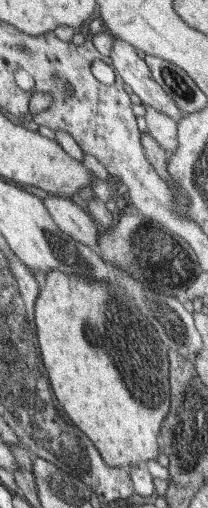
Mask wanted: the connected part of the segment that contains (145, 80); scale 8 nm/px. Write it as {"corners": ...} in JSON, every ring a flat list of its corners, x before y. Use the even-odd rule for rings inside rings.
{"corners":[[118,37,112,40,114,47,109,56,119,80,130,86,143,105,150,105,176,121,181,120,183,111,154,79,145,59,138,56,135,47]]}

